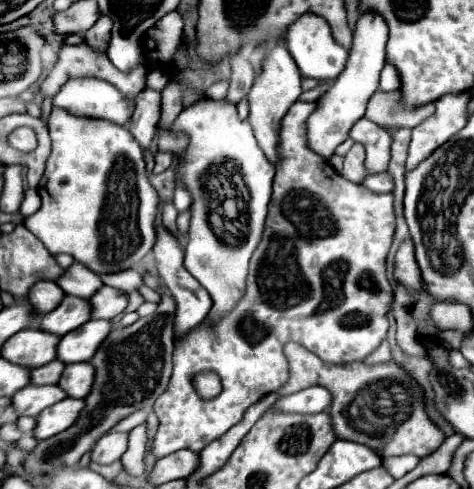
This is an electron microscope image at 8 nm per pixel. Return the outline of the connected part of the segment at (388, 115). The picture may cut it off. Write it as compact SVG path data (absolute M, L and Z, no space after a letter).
M376 91L372 95L372 99L368 101L364 117L378 125L414 129L422 121L426 121L430 115L434 115L434 111L436 111L436 107L432 103L428 107L420 107L420 111L400 111L400 107L396 107L394 97L396 97L396 91L392 91L392 93Z

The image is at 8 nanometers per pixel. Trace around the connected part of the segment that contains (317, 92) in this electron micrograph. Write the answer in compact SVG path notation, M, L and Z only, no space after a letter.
M326 83L319 85L318 87L309 90L309 91L304 91L300 97L299 100L305 101L305 102L312 102L316 101L320 96L322 96L330 87L332 83Z

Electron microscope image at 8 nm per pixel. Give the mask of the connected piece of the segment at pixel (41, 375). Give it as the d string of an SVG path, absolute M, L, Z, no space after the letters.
M54 359L54 361L50 361L50 363L42 365L42 367L32 369L30 383L32 385L56 385L60 375L62 375L62 371L64 371L64 363Z

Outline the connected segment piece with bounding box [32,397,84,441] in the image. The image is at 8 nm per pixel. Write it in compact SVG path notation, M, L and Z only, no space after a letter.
M66 397L62 401L58 401L56 405L44 409L38 417L36 417L36 427L34 427L34 437L40 439L48 439L52 435L58 435L60 431L68 429L74 421L76 415L80 413L80 409L84 407L82 399L72 399Z

